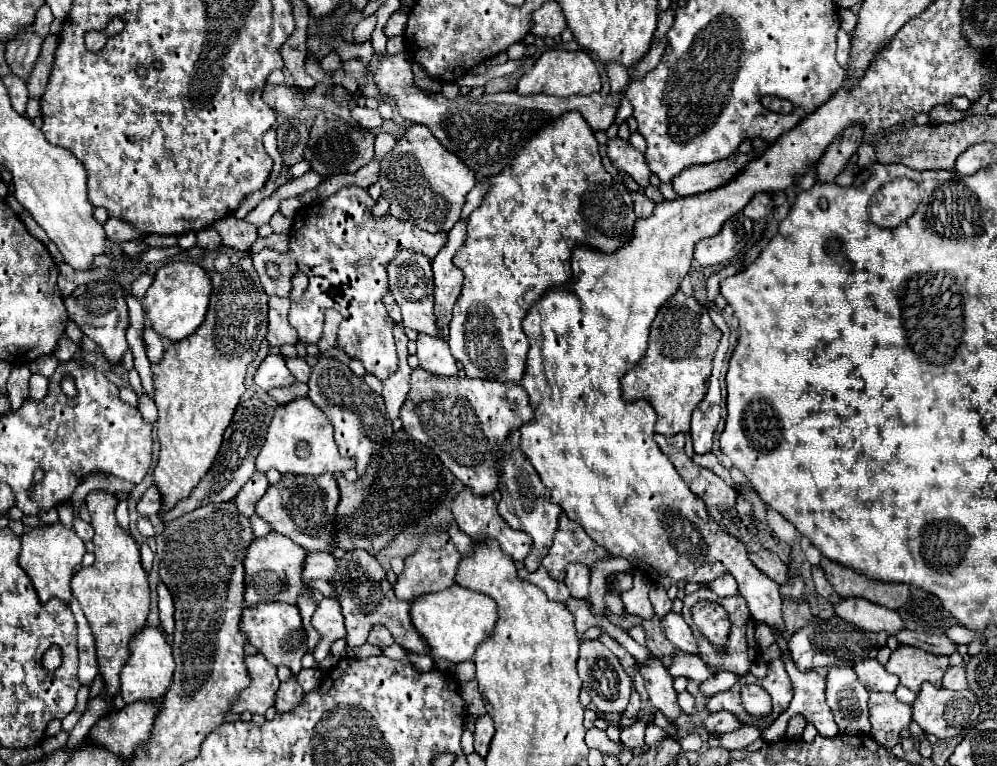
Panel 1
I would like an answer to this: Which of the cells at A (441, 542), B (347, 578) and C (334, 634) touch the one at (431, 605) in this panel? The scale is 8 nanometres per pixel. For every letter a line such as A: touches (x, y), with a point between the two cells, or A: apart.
A: touches (432, 592)
B: touches (417, 629)
C: apart

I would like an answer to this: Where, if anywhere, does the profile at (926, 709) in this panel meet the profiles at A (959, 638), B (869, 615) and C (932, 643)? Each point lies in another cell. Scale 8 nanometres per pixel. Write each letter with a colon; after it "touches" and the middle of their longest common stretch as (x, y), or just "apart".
A: apart
B: apart
C: apart

